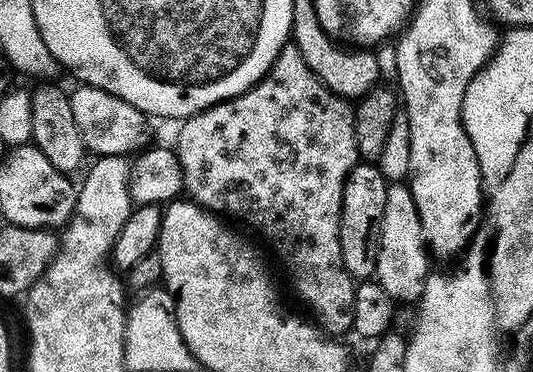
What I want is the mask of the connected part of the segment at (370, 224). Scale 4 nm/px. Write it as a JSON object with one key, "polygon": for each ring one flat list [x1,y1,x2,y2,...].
{"polygon":[[360,162,347,175,341,206,339,237,341,238,341,258,345,262,345,270,349,270,349,274,357,282,370,280,375,276,381,218,385,214,388,183,387,177,375,162]]}

